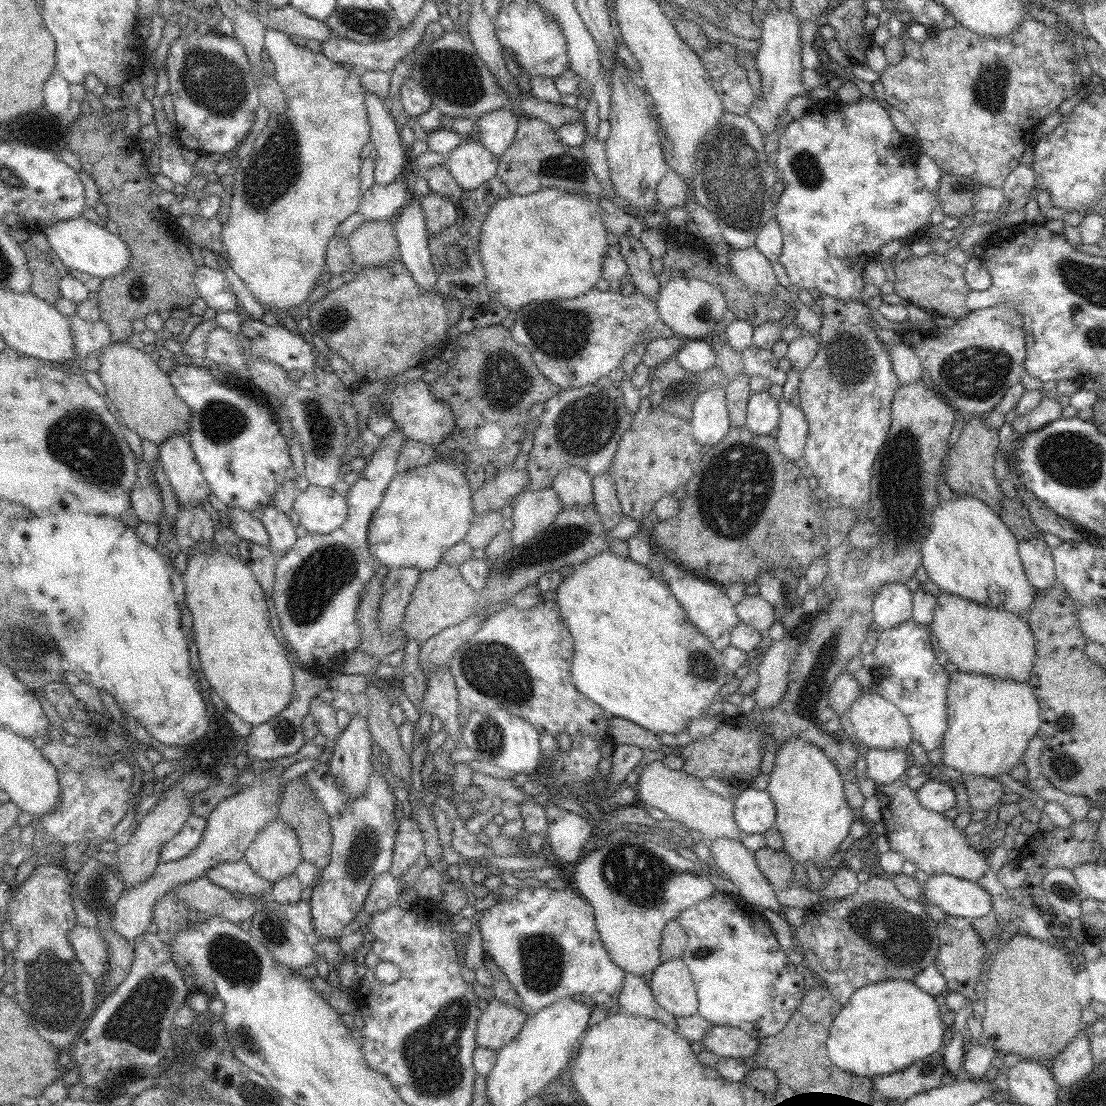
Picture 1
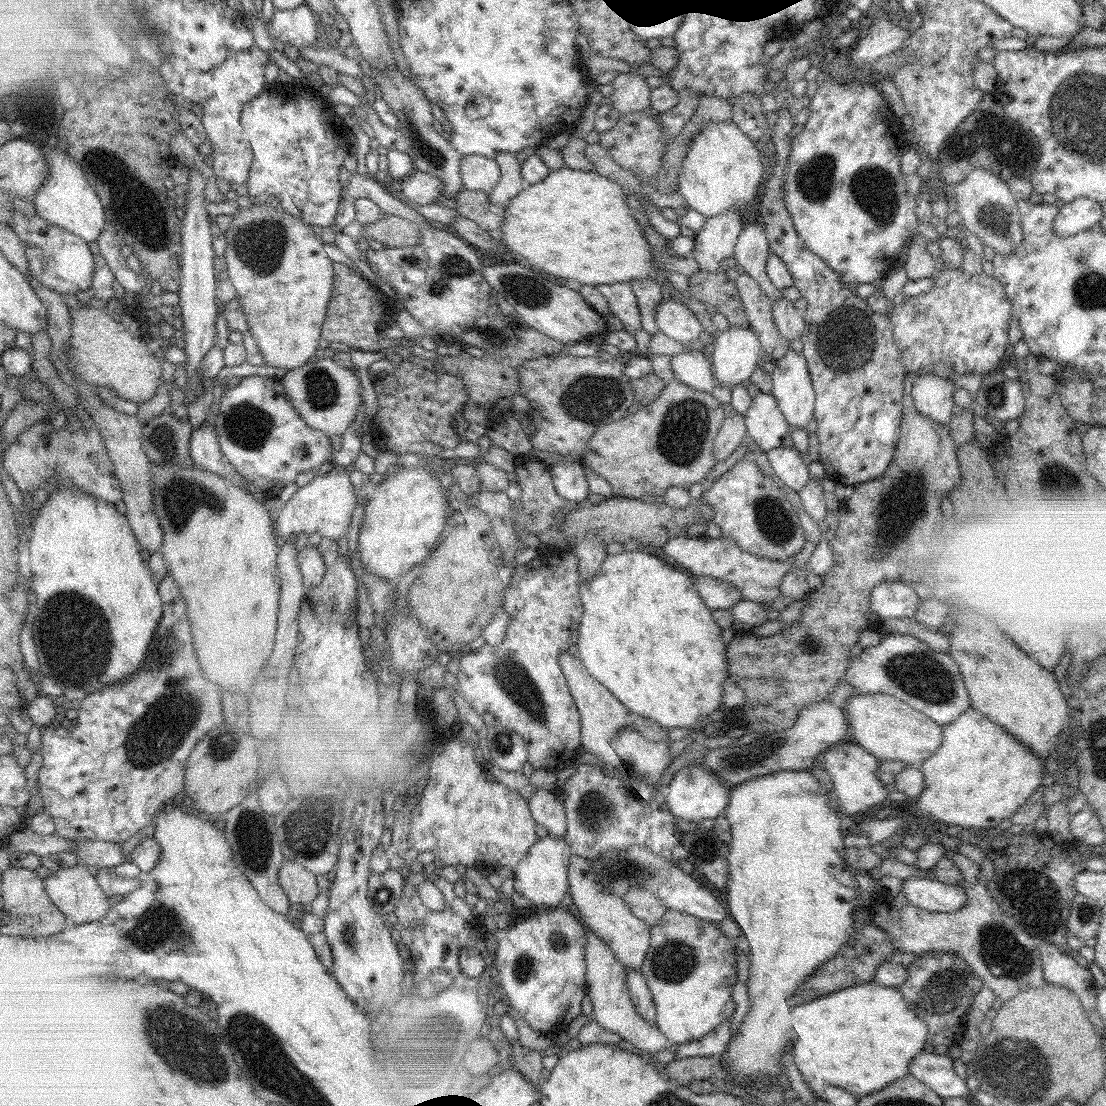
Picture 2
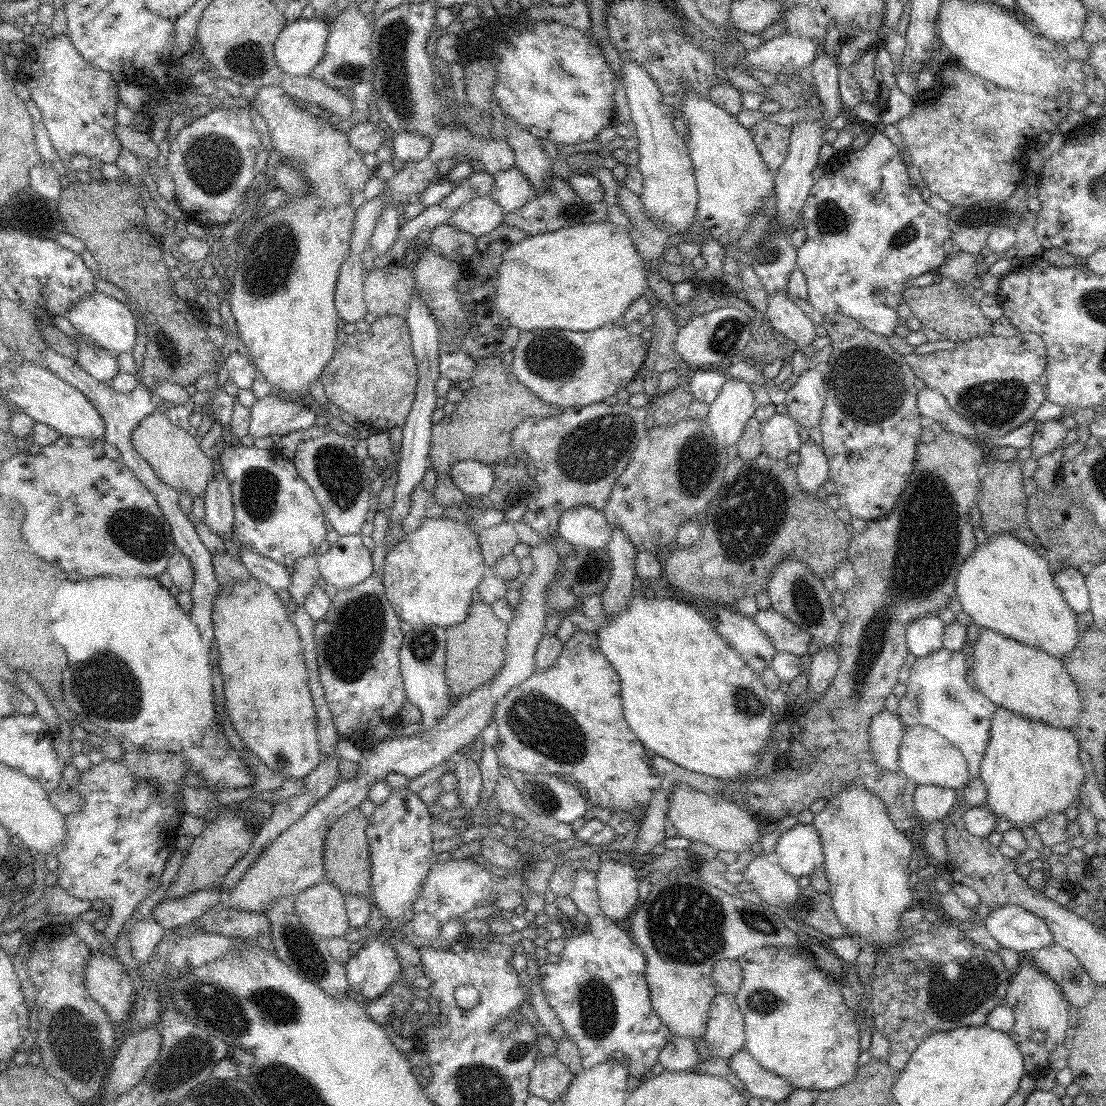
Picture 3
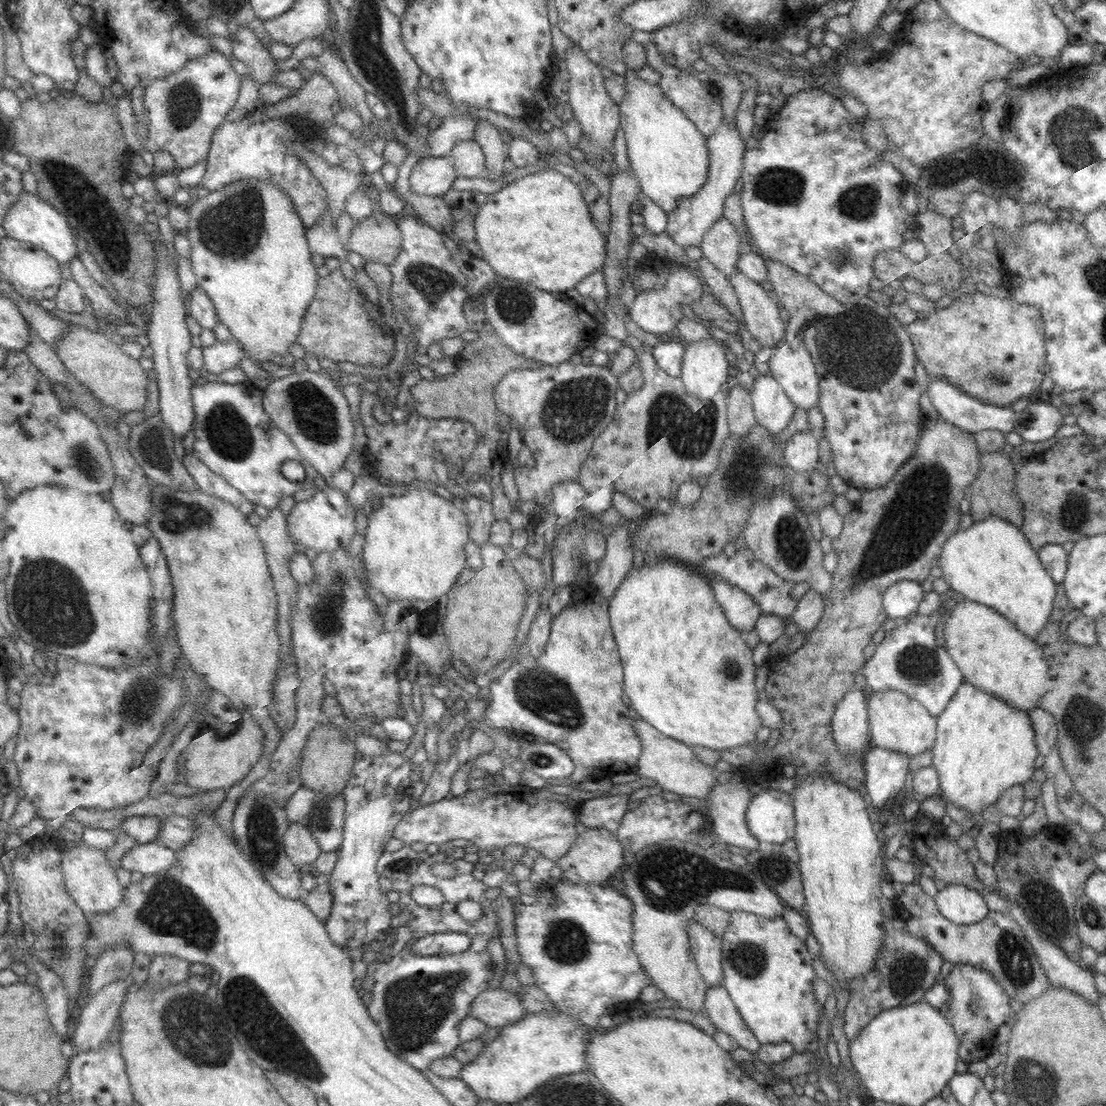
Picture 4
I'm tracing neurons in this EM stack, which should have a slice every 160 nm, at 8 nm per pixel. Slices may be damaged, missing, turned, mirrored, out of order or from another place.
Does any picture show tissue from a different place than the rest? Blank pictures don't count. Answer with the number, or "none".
none

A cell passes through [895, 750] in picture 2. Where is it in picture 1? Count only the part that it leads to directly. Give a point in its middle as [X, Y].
[880, 726]

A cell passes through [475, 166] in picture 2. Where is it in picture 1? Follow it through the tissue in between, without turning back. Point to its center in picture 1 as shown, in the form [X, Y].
[496, 130]

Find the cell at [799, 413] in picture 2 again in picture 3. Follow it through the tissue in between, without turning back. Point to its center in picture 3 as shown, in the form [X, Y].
[805, 399]

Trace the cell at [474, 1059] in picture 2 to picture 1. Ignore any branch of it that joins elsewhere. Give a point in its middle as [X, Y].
[498, 1024]

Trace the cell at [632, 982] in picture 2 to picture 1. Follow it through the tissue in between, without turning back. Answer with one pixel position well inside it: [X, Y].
[728, 1042]

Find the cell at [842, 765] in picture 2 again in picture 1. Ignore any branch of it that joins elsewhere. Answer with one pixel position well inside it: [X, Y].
[883, 767]

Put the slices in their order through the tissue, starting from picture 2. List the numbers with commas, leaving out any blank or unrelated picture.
2, 4, 3, 1

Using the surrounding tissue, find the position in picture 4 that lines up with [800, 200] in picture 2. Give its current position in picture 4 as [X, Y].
[772, 212]

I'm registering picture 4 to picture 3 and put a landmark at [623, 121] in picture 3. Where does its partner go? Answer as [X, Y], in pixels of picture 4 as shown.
[554, 74]

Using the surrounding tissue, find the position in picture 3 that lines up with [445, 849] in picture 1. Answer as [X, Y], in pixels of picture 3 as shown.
[498, 897]

